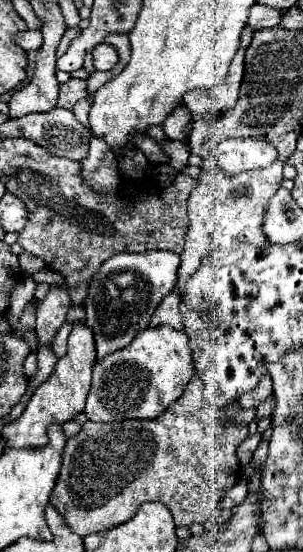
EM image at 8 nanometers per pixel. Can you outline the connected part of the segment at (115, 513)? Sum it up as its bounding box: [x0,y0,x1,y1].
[51,374,249,536]

